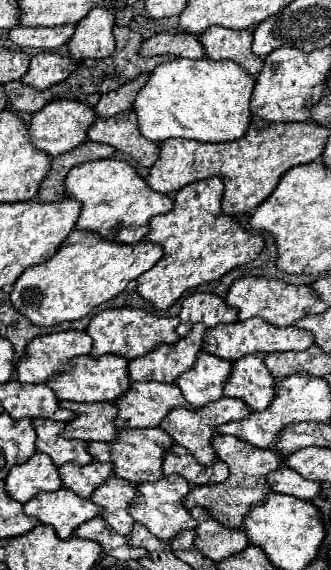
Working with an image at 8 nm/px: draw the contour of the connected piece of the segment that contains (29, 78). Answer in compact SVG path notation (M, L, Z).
M39 53L31 57L29 71L23 75L21 81L29 87L43 91L59 81L65 81L73 69L75 69L75 63L69 57L61 57L53 53Z

